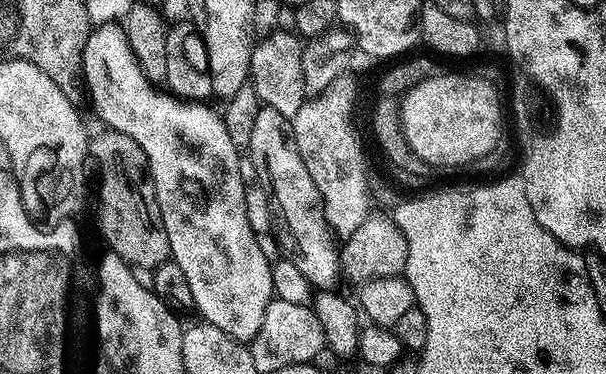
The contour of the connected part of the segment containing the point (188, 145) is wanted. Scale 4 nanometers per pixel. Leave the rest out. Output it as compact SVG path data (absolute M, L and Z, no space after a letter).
M100 25L90 33L83 60L81 61L81 78L83 86L89 89L89 102L93 105L93 110L97 113L97 118L111 130L118 130L123 136L135 140L139 148L143 148L145 160L149 172L149 180L155 188L155 196L159 204L159 212L163 216L163 224L167 228L167 240L171 240L169 249L172 261L183 268L187 275L187 284L191 284L191 296L196 313L201 313L200 317L206 322L215 324L215 328L223 328L231 337L238 338L240 342L252 343L259 331L263 328L263 318L267 312L270 302L274 301L275 295L272 286L272 265L271 258L265 255L265 250L261 247L261 242L257 239L257 234L253 231L253 222L249 219L249 206L245 203L245 178L241 175L241 154L242 151L233 143L231 136L227 136L224 117L217 114L209 107L209 104L189 103L180 98L173 97L168 92L162 92L154 83L150 82L149 77L139 68L135 60L135 52L131 52L131 44L127 44L127 36L120 25Z

